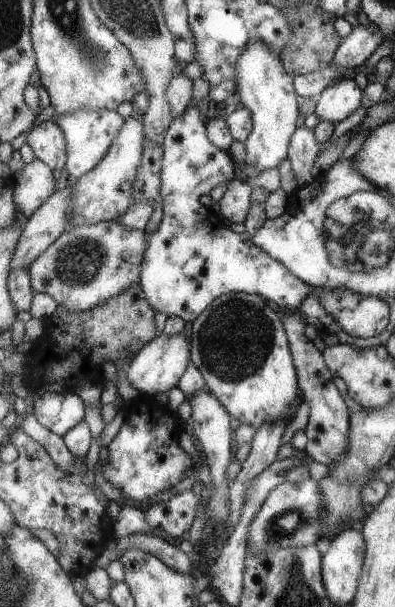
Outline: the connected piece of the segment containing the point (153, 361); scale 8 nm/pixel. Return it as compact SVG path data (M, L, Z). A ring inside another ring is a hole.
M162 332L136 351L126 366L126 378L140 395L154 396L158 392L168 393L170 388L176 387L178 379L184 376L189 360L189 338L184 332L173 335L165 335Z

